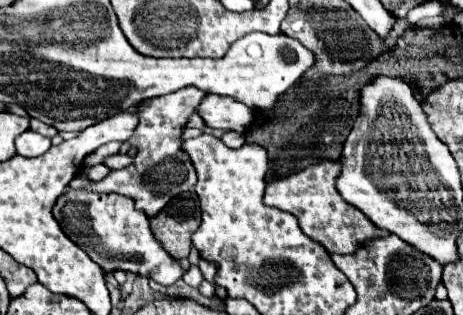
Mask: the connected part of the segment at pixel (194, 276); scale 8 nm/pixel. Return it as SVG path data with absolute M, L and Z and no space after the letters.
M190 265L190 269L184 273L184 277L182 277L188 285L192 285L192 287L198 287L200 283L202 283L202 273L200 273L200 269L198 269L198 265Z

